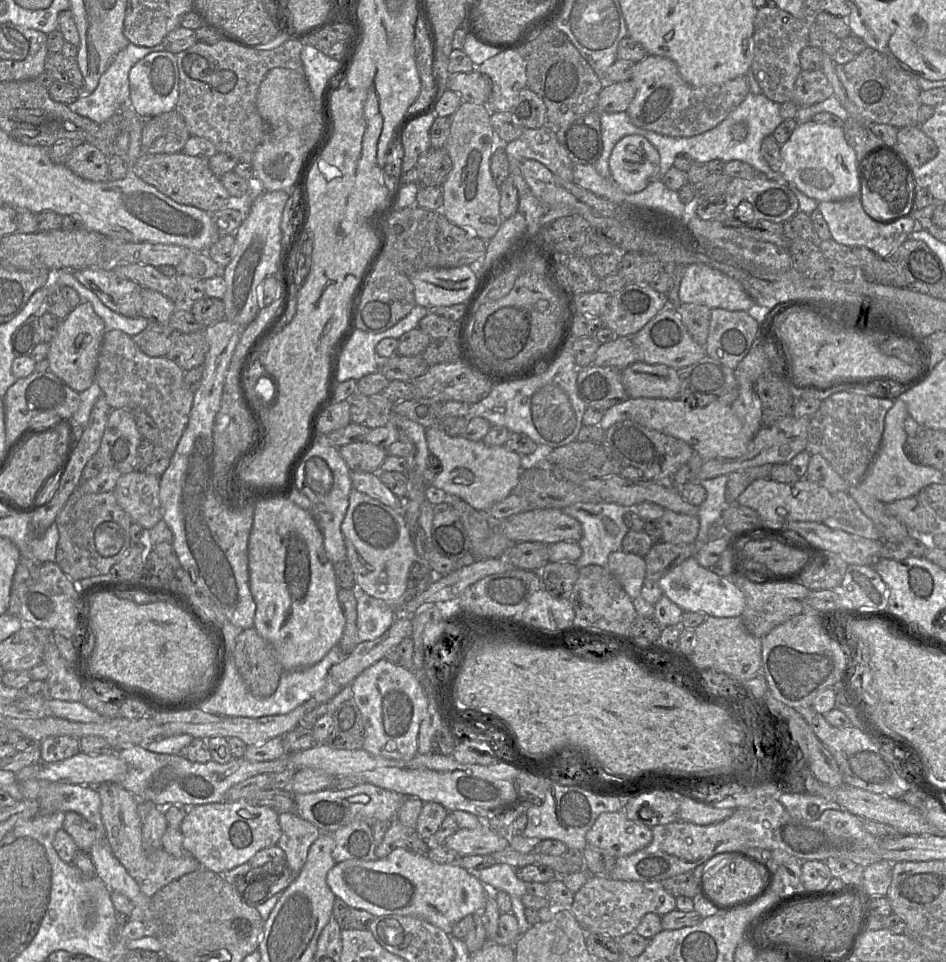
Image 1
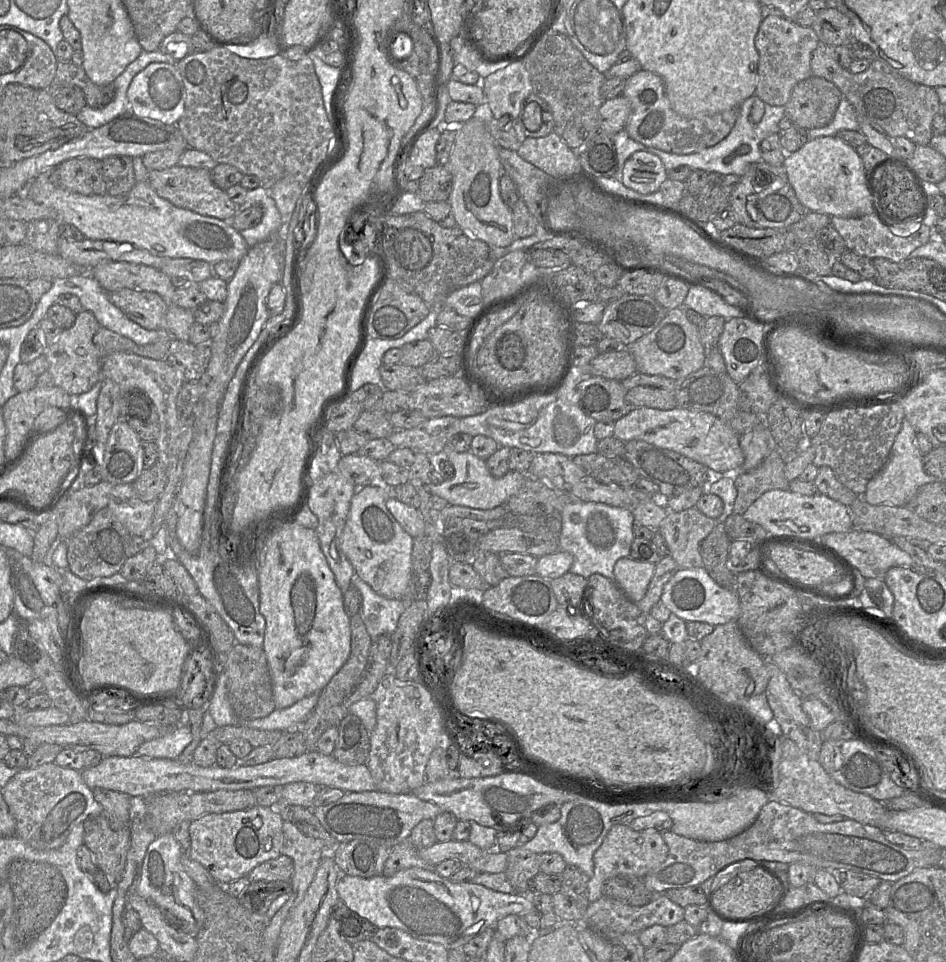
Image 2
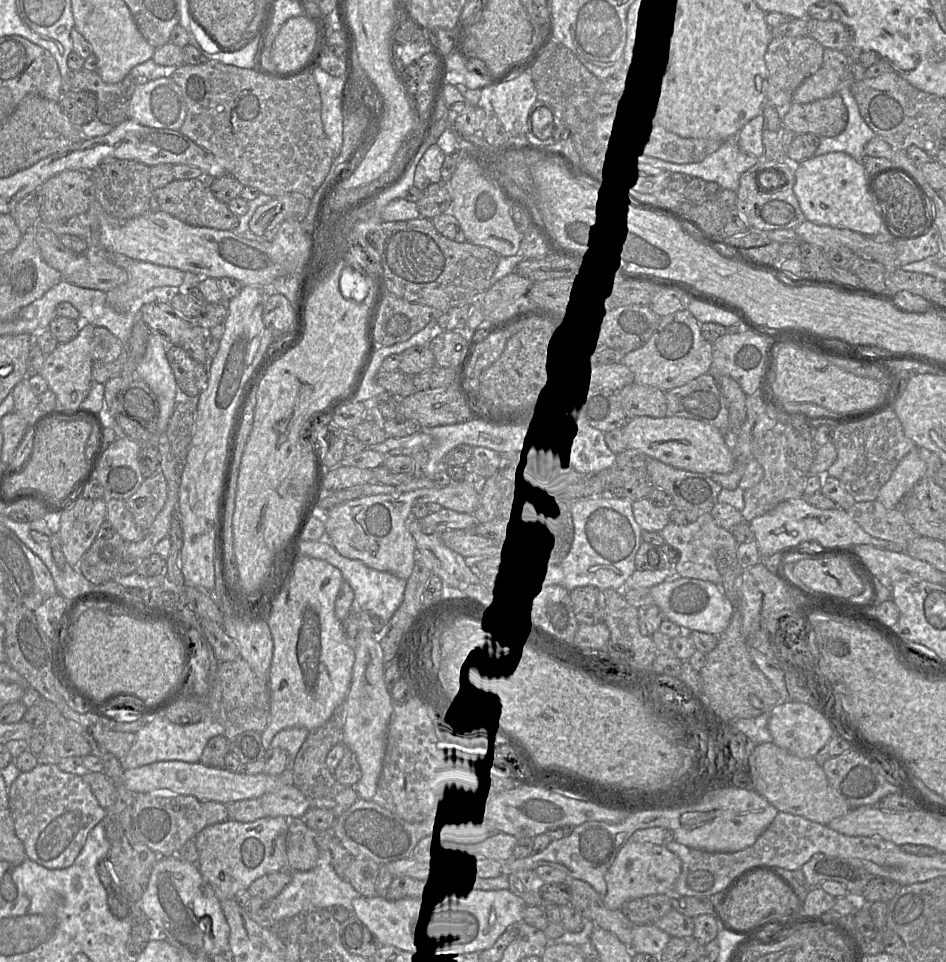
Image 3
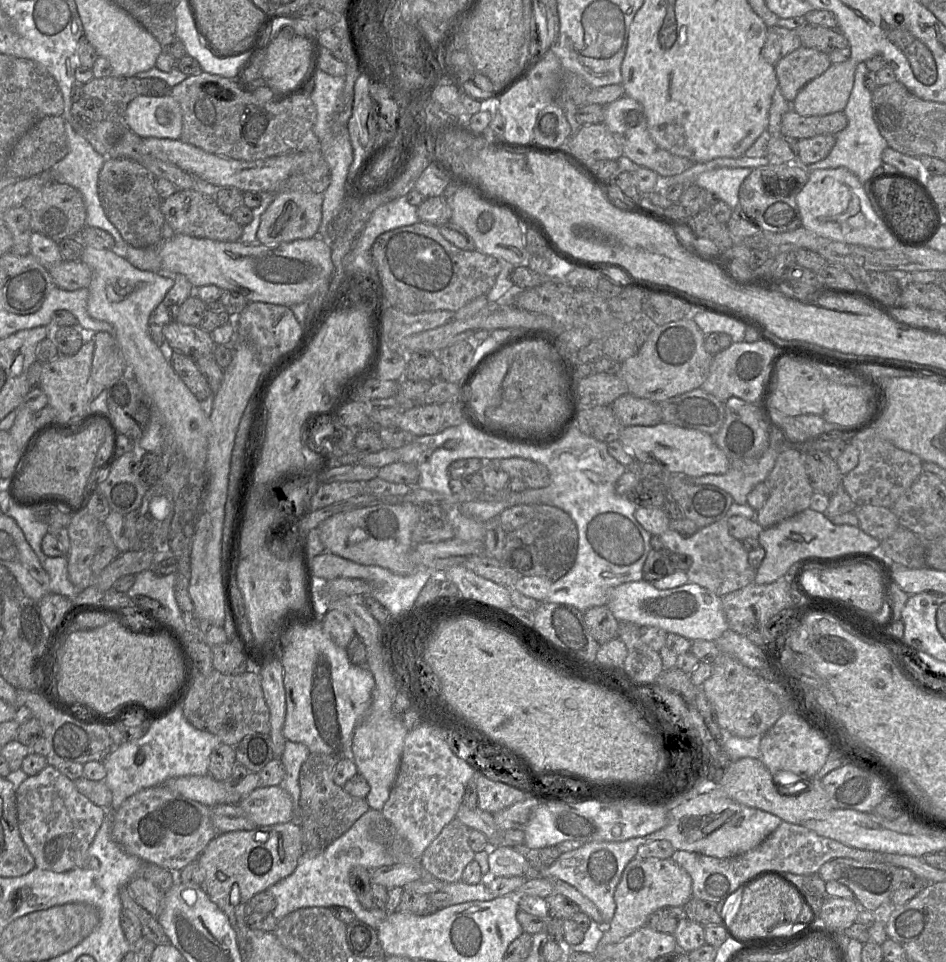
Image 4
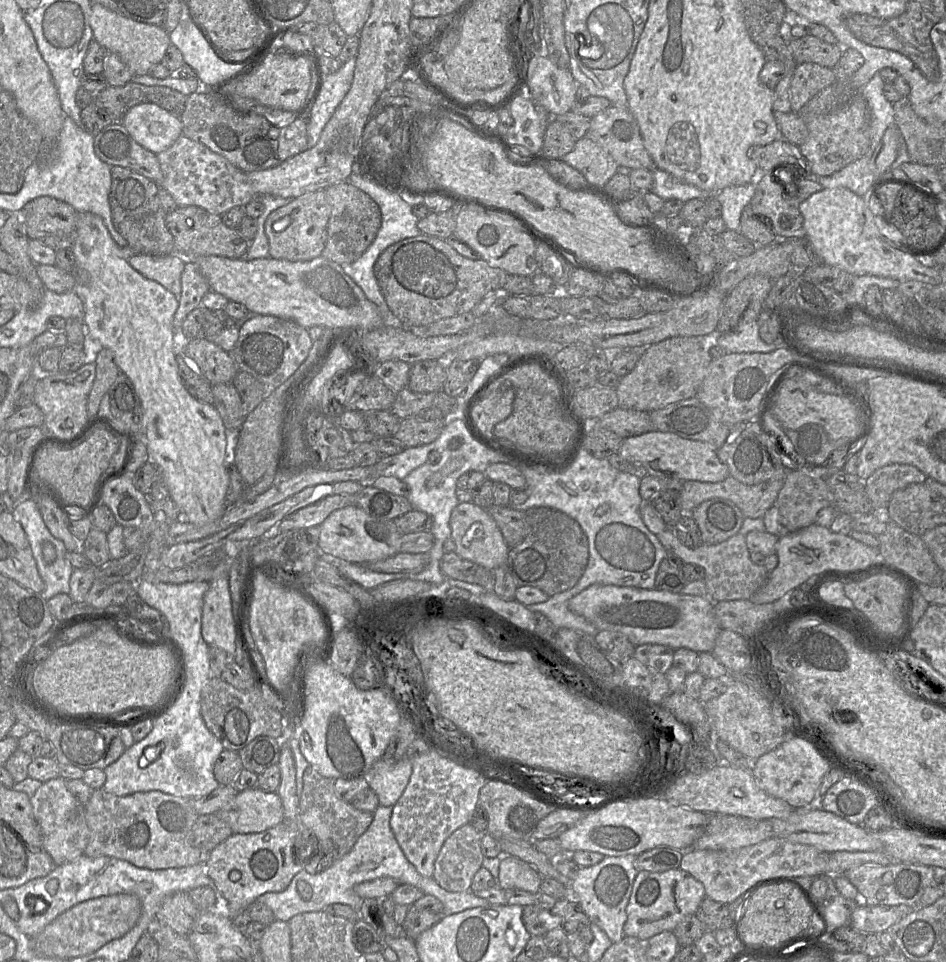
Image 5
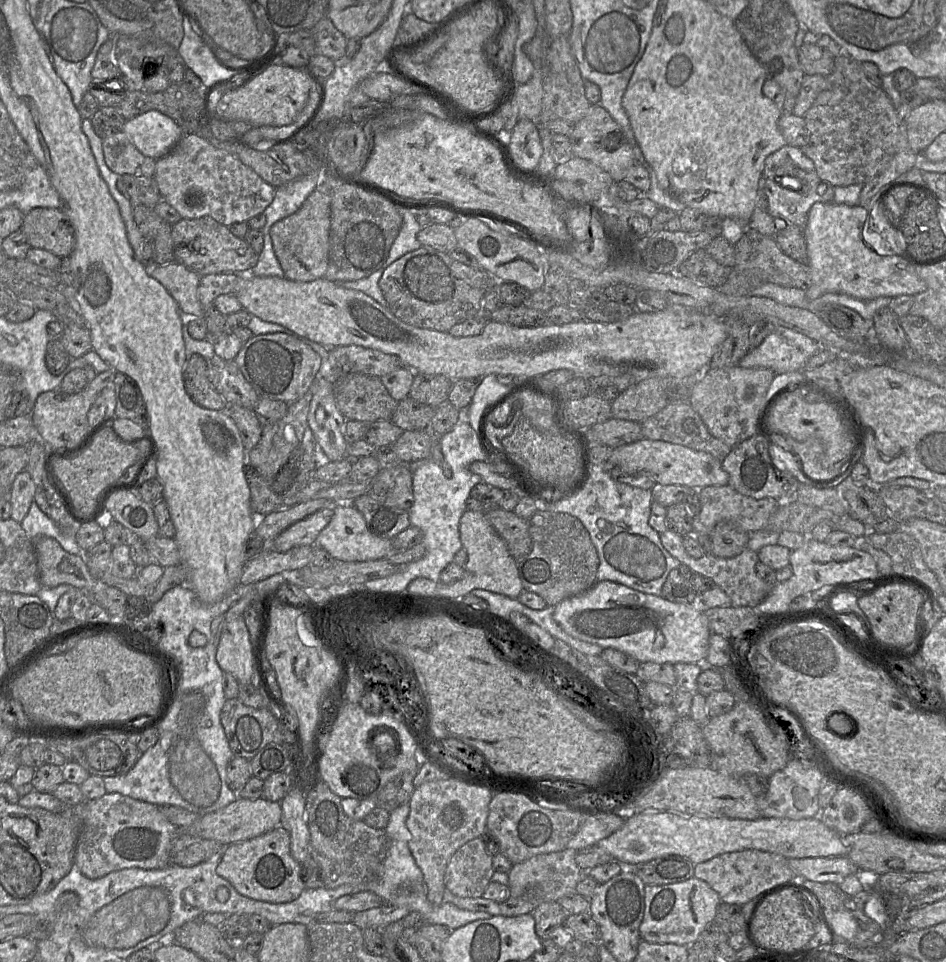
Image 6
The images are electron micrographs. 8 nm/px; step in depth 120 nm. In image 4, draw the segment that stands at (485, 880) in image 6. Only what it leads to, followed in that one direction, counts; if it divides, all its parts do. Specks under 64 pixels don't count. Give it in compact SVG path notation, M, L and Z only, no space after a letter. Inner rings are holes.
M454 818L423 852L422 868L444 883L457 883L465 867L474 860L475 852L469 845L470 828Z

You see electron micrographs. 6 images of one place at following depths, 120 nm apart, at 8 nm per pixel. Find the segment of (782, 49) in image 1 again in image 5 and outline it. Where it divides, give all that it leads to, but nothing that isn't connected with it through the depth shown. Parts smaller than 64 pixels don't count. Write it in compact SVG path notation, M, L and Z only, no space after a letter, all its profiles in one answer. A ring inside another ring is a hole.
M816 63L798 64L793 72L790 86L792 111L800 113L816 94L834 82L835 75L832 68Z

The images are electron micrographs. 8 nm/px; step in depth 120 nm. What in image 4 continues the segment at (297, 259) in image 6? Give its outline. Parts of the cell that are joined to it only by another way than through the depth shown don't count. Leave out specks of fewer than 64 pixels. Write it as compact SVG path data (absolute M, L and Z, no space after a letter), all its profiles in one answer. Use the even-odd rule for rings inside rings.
M300 191L275 194L276 198L261 215L257 231L257 240L260 244L276 247L281 243L318 236L322 220L323 194Z

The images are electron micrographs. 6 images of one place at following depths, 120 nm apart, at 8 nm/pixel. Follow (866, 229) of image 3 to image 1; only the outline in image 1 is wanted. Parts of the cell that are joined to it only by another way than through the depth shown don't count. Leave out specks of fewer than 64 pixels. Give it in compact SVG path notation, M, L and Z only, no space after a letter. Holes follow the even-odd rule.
M812 120L799 123L789 140L780 147L780 152L783 177L809 198L823 202L858 196L862 173L856 153L848 144L842 128Z

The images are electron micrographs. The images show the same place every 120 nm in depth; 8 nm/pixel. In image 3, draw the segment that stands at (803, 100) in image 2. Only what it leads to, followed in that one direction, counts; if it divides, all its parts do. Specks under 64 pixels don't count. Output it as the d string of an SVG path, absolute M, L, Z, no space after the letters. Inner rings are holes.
M837 92L830 97L800 104L792 102L782 125L795 134L815 134L818 137L834 137L847 126L848 112Z

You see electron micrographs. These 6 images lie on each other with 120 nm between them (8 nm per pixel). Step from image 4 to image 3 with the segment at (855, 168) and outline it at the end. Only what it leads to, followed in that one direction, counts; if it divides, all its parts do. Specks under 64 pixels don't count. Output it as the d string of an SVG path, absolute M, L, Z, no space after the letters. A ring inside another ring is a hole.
M841 81L838 93L848 112L847 126L842 133L834 137L819 137L820 144L814 156L830 152L844 152L862 162L866 156L865 145L876 136L862 118L858 104L851 93L850 84Z

